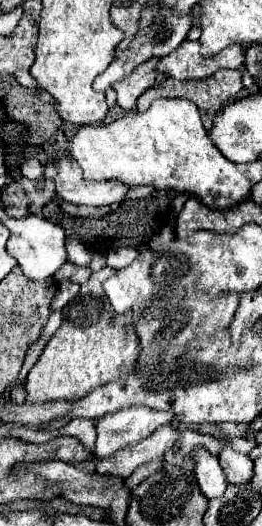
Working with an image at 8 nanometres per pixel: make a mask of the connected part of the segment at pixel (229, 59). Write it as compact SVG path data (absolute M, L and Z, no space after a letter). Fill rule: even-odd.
M229 45L217 53L217 71L219 69L239 69L243 65L243 47Z

